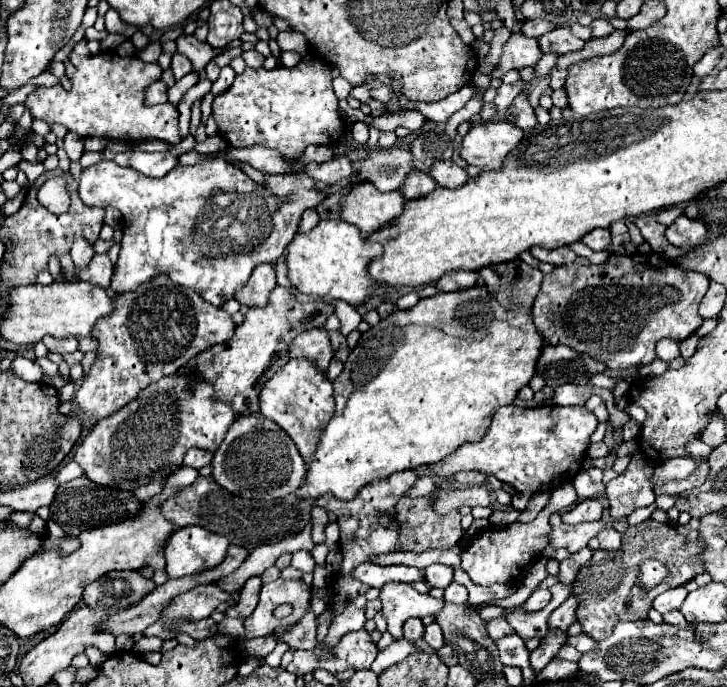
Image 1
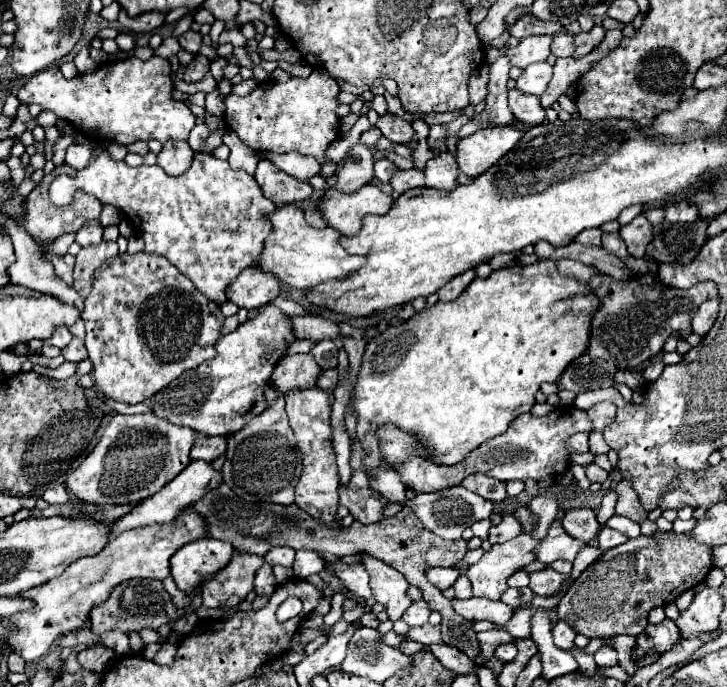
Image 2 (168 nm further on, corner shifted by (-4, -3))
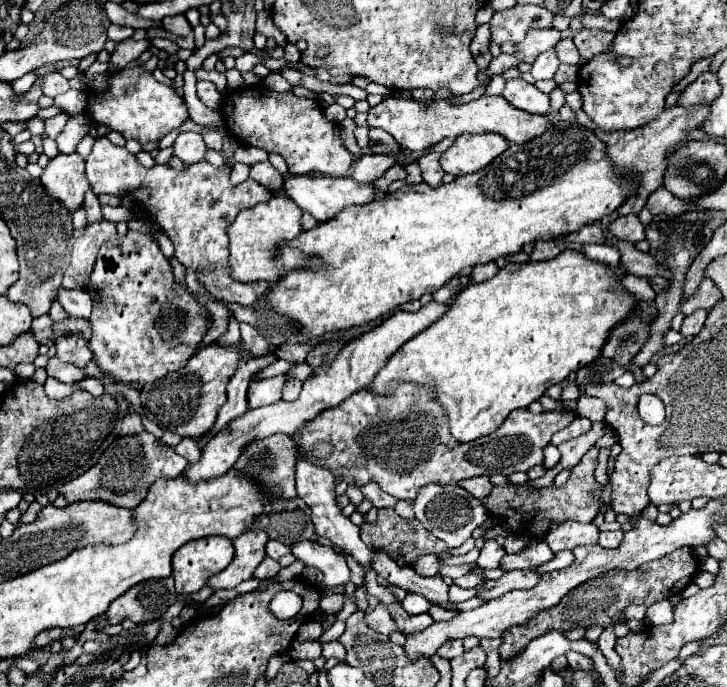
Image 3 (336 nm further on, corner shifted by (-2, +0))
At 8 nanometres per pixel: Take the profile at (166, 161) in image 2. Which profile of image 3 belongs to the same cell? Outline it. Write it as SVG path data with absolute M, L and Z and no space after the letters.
M180 133L174 143L174 155L182 159L186 165L200 163L206 155L206 145L202 135L198 133Z

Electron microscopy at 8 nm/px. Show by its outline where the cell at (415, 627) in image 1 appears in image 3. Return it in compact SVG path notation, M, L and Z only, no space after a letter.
M408 593L406 599L402 601L402 605L408 613L426 613L426 611L430 611L430 601L426 597L414 595L414 593Z

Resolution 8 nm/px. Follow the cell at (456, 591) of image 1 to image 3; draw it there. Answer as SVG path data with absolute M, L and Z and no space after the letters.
M470 571L464 577L458 577L454 583L460 585L460 587L464 587L464 589L474 589L478 583L482 583L482 577L478 577L474 571Z

